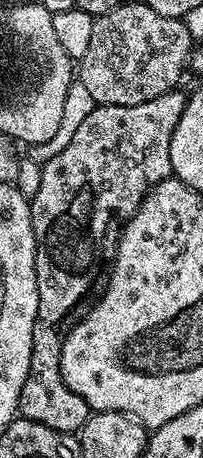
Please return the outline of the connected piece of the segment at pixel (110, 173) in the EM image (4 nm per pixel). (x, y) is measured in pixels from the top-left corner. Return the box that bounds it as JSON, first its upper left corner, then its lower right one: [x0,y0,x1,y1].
[17,91,186,435]

